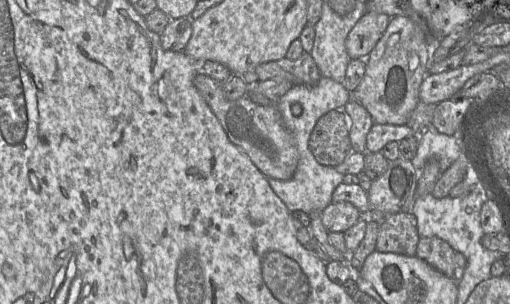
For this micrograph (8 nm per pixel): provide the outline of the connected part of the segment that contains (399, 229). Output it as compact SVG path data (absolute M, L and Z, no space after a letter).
M400 211L381 221L376 251L416 256L419 239L416 217L410 211Z

